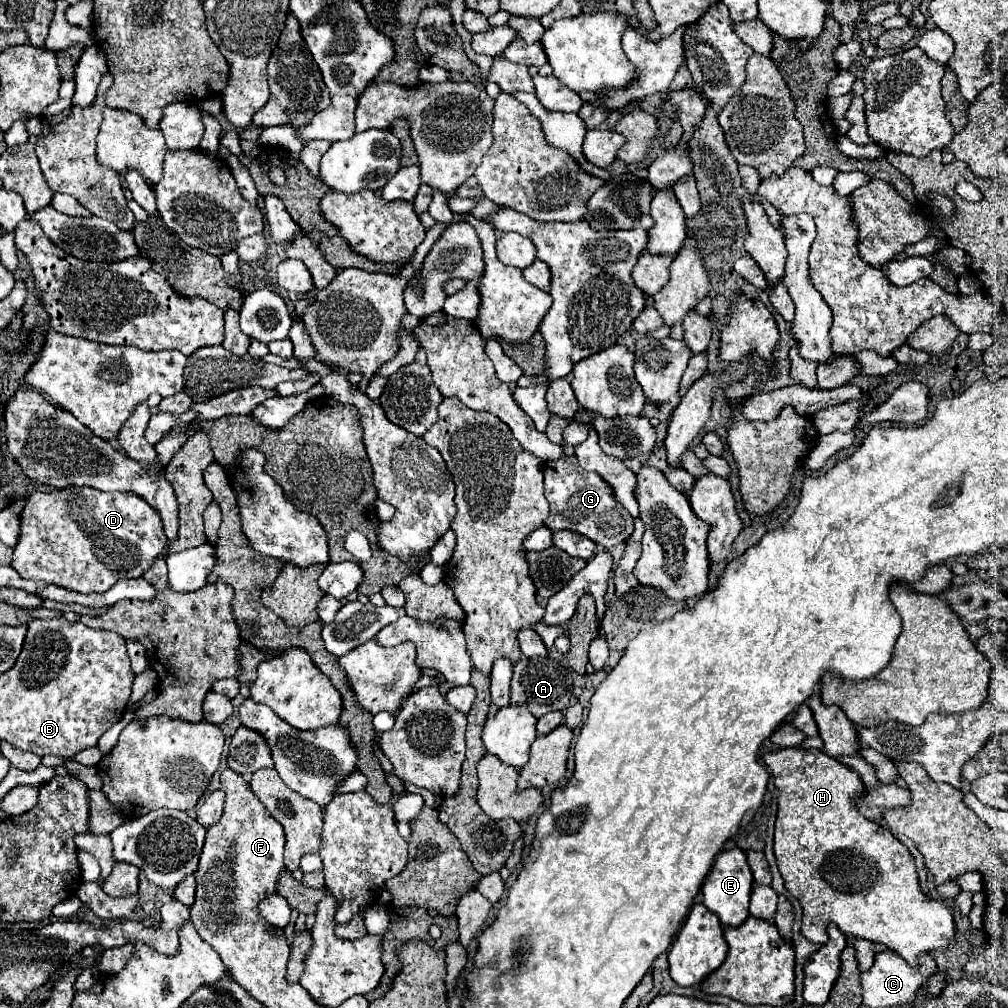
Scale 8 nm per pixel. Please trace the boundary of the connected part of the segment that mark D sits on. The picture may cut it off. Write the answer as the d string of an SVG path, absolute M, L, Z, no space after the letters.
M67 487L51 493L35 493L27 499L21 519L21 537L13 551L11 567L25 579L53 583L79 593L105 593L121 577L141 577L155 557L165 555L167 537L157 511L131 491L105 493L93 487Z

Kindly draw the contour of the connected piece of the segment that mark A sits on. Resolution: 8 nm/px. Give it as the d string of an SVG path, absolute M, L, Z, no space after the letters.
M521 657L519 663L513 667L511 679L511 705L525 705L529 711L539 719L549 711L565 711L571 705L573 697L573 681L571 669L563 667L553 657L545 657L545 669L541 657Z

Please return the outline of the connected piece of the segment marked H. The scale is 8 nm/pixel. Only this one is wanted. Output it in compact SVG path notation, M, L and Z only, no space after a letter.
M777 749L763 755L763 763L775 777L779 791L779 811L775 821L775 857L777 867L785 879L785 887L803 907L801 933L813 943L827 941L827 925L835 923L843 933L883 943L901 955L911 967L919 965L919 955L931 951L945 951L955 943L955 919L951 905L927 897L919 887L915 857L897 841L889 829L865 819L855 803L863 797L867 787L861 775L825 755L819 749Z

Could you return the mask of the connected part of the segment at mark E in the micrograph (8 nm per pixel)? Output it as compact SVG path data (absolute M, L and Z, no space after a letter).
M735 847L731 851L723 851L717 861L713 863L711 873L707 875L701 891L703 891L703 903L709 911L713 911L725 927L739 927L749 917L749 897L753 889L753 875L747 865L745 853Z

